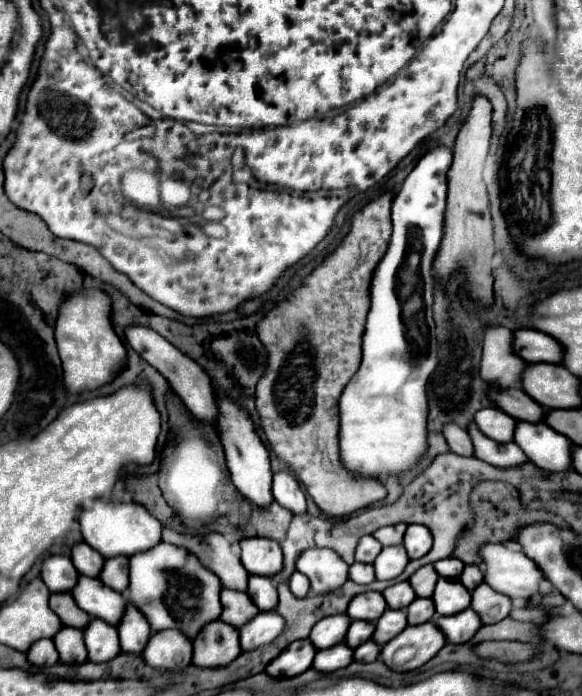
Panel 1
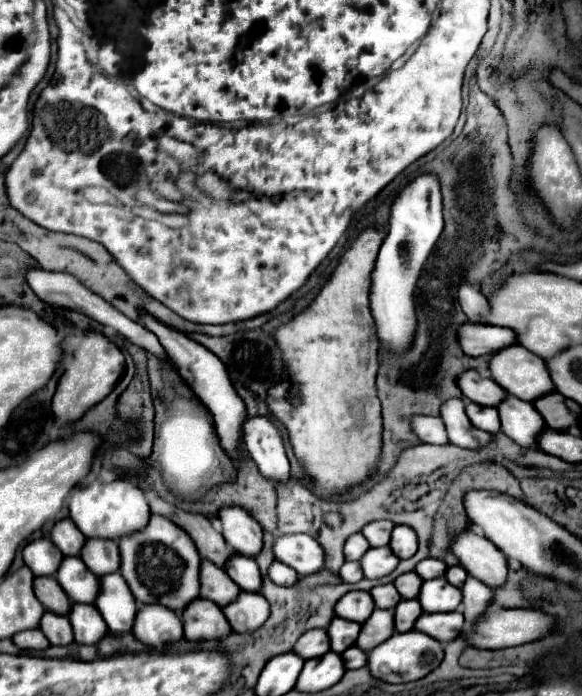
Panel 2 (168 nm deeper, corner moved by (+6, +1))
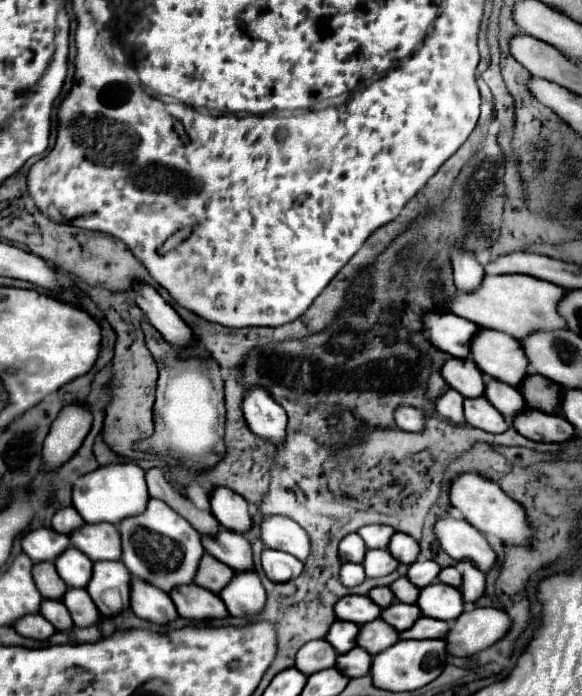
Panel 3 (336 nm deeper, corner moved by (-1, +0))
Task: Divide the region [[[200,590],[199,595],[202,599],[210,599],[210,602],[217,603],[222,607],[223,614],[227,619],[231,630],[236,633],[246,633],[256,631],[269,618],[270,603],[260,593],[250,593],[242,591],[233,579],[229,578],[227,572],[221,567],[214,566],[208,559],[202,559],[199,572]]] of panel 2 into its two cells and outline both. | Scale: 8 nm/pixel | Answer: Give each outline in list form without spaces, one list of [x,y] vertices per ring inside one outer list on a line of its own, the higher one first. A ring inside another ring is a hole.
[[[208,559],[201,560],[199,580],[200,598],[210,599],[210,602],[217,603],[222,608],[235,601],[242,590],[224,569],[214,566]]]
[[[242,591],[237,599],[222,608],[231,630],[236,633],[256,631],[269,618],[270,603],[260,593]]]

